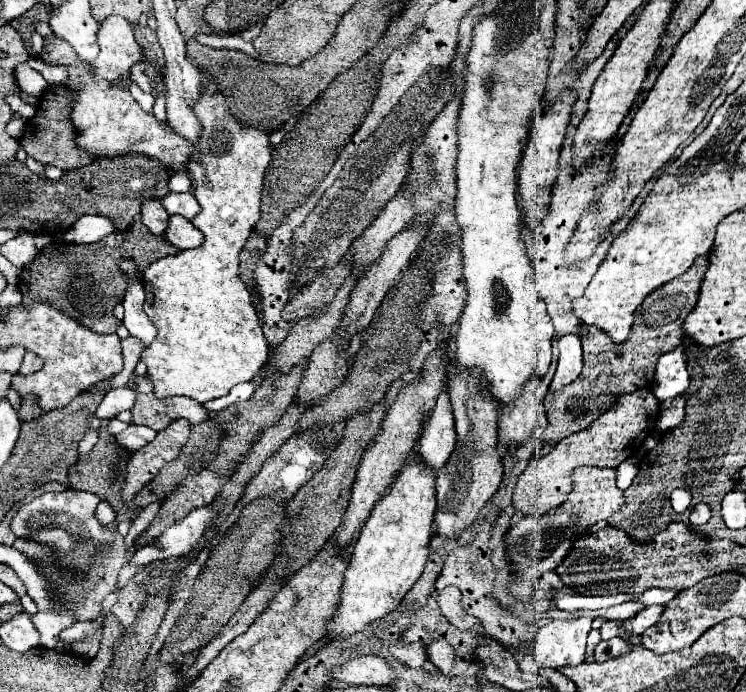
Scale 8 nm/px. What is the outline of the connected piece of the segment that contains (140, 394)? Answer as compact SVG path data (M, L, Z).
M131 375L129 385L137 393L137 401L131 409L133 423L151 427L153 431L165 429L175 419L187 419L189 423L201 423L207 421L209 415L203 409L201 403L189 399L189 397L169 397L169 399L157 399L153 393L151 379L147 375Z

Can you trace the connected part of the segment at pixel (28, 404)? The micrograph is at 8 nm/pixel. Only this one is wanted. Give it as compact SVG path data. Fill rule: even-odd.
M25 397L19 405L19 409L15 409L19 421L33 421L41 415L41 409L39 409L39 401L37 397Z

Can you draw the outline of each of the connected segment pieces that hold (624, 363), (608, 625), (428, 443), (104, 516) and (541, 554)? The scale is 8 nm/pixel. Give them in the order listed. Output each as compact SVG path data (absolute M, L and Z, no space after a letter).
M709 255L697 257L691 265L691 273L683 273L683 277L677 277L675 281L669 281L667 285L655 289L655 293L649 293L643 301L643 305L635 311L635 323L631 329L631 335L625 343L615 345L607 333L601 329L595 329L593 325L583 325L579 331L581 343L583 343L583 371L575 379L575 383L563 387L561 391L547 393L543 399L543 409L547 413L547 429L541 433L539 443L541 445L553 445L561 439L569 437L571 433L577 433L581 429L589 429L591 423L611 407L611 403L617 401L623 393L633 393L637 389L645 389L651 385L655 375L657 359L663 353L673 351L683 343L683 321L693 311L699 295L701 281L707 273Z
M613 620L606 621L599 629L602 640L608 640L612 637L621 636L622 639L627 639L627 641L629 641L629 637L625 635L622 629L620 635L620 628L622 628L622 624L615 622Z
M443 391L437 397L435 407L425 417L423 433L417 441L417 449L423 455L423 461L433 469L441 469L455 447L455 425L453 425L453 411L449 395Z
M99 503L97 511L95 511L95 517L101 525L111 525L115 521L115 511L111 509L109 503Z
M579 467L575 469L573 483L575 485L569 499L555 511L555 515L543 515L537 519L525 515L517 519L505 535L505 555L515 575L515 579L509 583L509 593L521 603L531 601L533 581L541 573L553 571L559 561L563 561L563 557L569 553L567 549L571 549L571 543L577 535L587 533L587 527L591 527L595 521L607 519L625 503L625 497L616 485L614 468Z

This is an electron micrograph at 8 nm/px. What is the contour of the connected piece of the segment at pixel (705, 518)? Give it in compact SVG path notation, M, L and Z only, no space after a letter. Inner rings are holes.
M699 503L699 505L695 505L695 509L691 511L691 515L689 515L689 523L691 525L703 525L703 523L707 523L711 517L711 510L707 503Z

